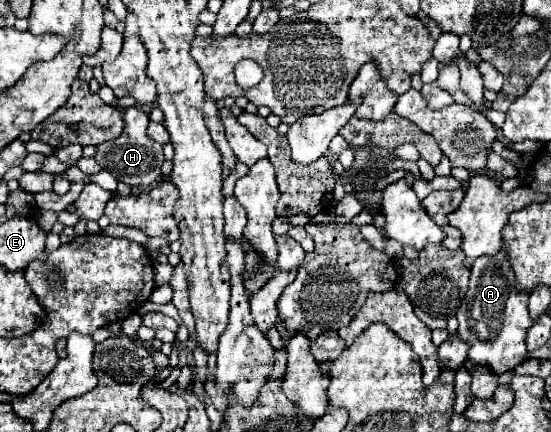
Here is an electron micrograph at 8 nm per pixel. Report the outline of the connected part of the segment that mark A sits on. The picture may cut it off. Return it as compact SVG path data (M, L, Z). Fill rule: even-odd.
M500 250L494 256L482 256L474 262L472 266L472 274L470 274L470 288L462 300L462 306L456 314L460 326L458 326L458 336L470 344L468 350L468 358L474 362L482 362L486 366L490 366L492 374L500 376L506 370L514 370L520 362L524 362L526 358L526 330L532 326L530 316L528 316L528 292L526 290L518 290L516 288L516 280L514 280L514 270L506 258L506 254Z

